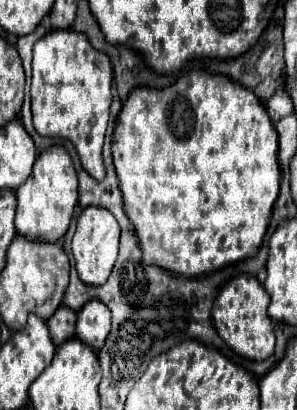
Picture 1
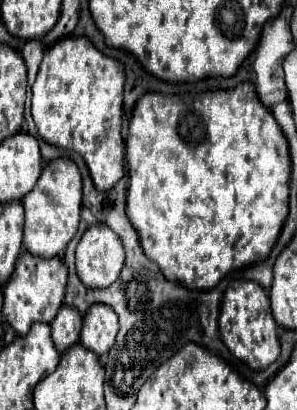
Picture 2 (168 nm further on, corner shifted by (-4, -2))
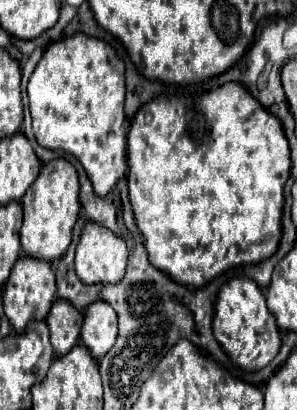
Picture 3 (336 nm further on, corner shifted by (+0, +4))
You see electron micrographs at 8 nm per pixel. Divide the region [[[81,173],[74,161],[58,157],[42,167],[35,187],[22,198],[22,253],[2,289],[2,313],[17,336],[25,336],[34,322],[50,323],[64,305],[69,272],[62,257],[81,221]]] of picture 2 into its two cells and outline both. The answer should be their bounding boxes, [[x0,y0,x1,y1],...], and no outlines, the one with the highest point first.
[[22,157,81,258],[2,251,69,336]]

